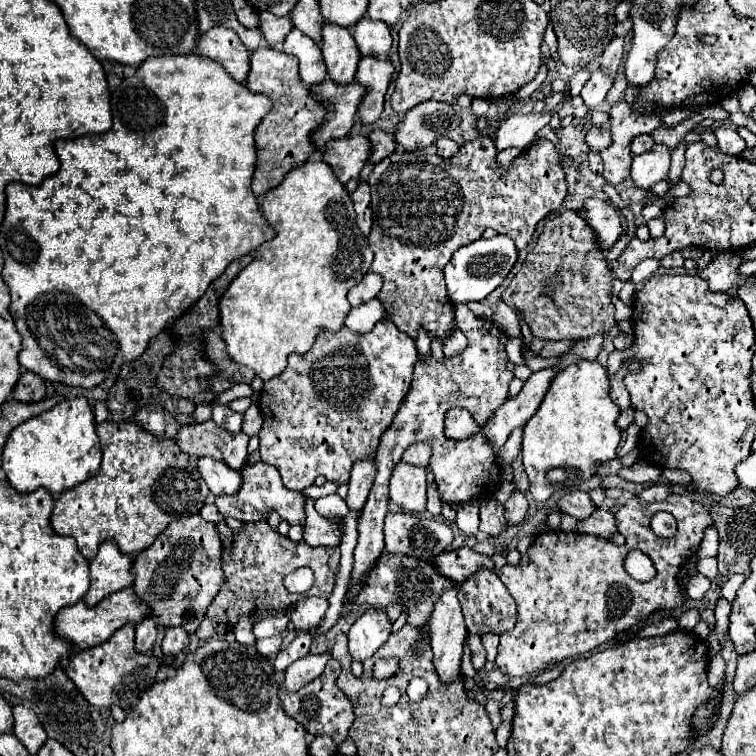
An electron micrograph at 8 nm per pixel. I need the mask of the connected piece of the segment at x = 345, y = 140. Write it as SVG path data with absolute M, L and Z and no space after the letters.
M346 135L342 139L328 141L322 159L332 165L340 183L358 179L364 163L370 157L370 139L364 135Z

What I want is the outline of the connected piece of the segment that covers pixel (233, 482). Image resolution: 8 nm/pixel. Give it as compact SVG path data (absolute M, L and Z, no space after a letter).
M200 457L198 469L200 469L200 475L206 481L208 489L216 497L218 495L234 495L242 487L242 473L230 469L222 461L216 461L210 457Z

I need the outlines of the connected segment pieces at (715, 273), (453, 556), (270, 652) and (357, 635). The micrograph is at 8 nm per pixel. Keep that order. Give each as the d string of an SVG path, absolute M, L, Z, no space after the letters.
M734 251L718 253L714 257L714 261L706 269L702 269L700 277L708 283L708 289L712 289L712 291L728 291L732 285L740 287L746 281L746 277L738 275L740 263L742 263L742 259Z
M466 545L456 551L444 551L440 557L436 557L436 565L442 575L450 577L456 583L464 583L480 569L494 569L492 557L476 553Z
M268 637L264 639L260 639L260 641L256 641L256 649L258 649L258 653L260 655L264 655L267 659L274 659L280 650L280 646L282 643L278 637Z
M368 611L348 631L348 649L354 661L364 661L372 657L382 643L390 637L390 623L384 611Z

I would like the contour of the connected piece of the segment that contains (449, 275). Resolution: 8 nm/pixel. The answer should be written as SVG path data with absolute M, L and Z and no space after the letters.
M494 235L492 239L476 239L474 243L460 247L444 269L448 297L454 303L486 299L506 279L516 259L518 259L518 249L508 235Z

